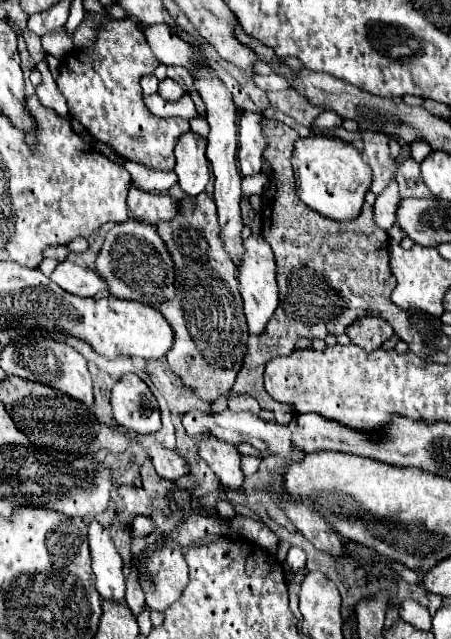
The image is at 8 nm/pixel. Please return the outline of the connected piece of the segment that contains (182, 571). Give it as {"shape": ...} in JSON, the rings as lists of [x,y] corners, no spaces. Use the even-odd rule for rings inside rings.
{"shape":[[[179,547],[147,549],[149,557],[139,569],[139,583],[145,591],[147,607],[165,611],[183,593],[187,585],[187,563]]]}

